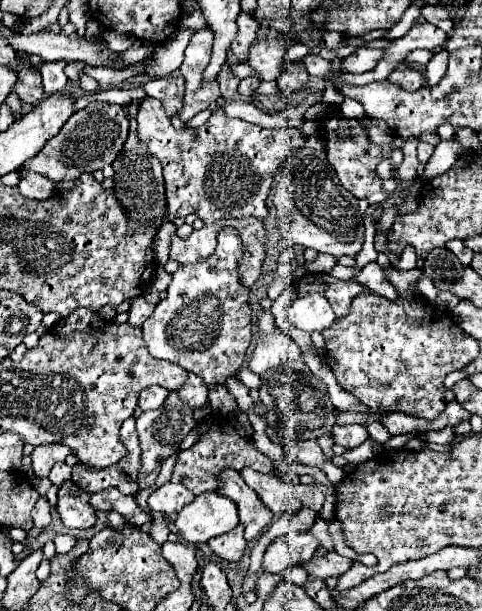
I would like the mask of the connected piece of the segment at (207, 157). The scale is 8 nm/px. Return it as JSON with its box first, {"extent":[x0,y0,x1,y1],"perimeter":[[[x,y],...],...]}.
{"extent":[138,98,324,224],"perimeter":[[[144,98],[138,108],[138,138],[148,146],[164,170],[166,188],[166,220],[184,218],[196,212],[204,224],[220,218],[258,218],[266,220],[266,196],[272,180],[292,150],[310,148],[324,152],[324,142],[318,132],[312,136],[288,128],[260,128],[256,124],[228,118],[222,108],[216,108],[208,122],[198,128],[174,128],[160,100]]]}

